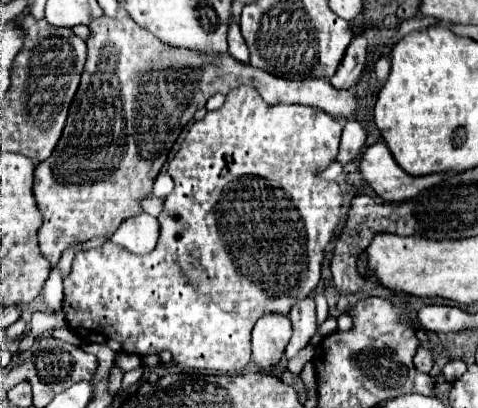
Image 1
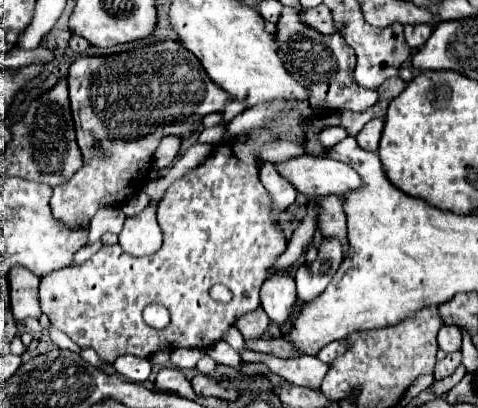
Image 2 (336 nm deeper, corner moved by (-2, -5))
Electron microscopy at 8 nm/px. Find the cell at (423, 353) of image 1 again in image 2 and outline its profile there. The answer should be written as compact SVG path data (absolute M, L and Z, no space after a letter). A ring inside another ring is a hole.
M459 350L447 354L443 360L439 360L439 362L435 364L435 372L433 372L435 380L443 380L443 378L451 376L459 364L461 364L461 352L459 352Z

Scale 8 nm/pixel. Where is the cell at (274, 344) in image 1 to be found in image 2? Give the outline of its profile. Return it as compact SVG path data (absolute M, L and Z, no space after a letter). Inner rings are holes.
M287 274L271 276L271 280L265 280L261 286L261 308L277 326L291 320L295 300L295 280Z

